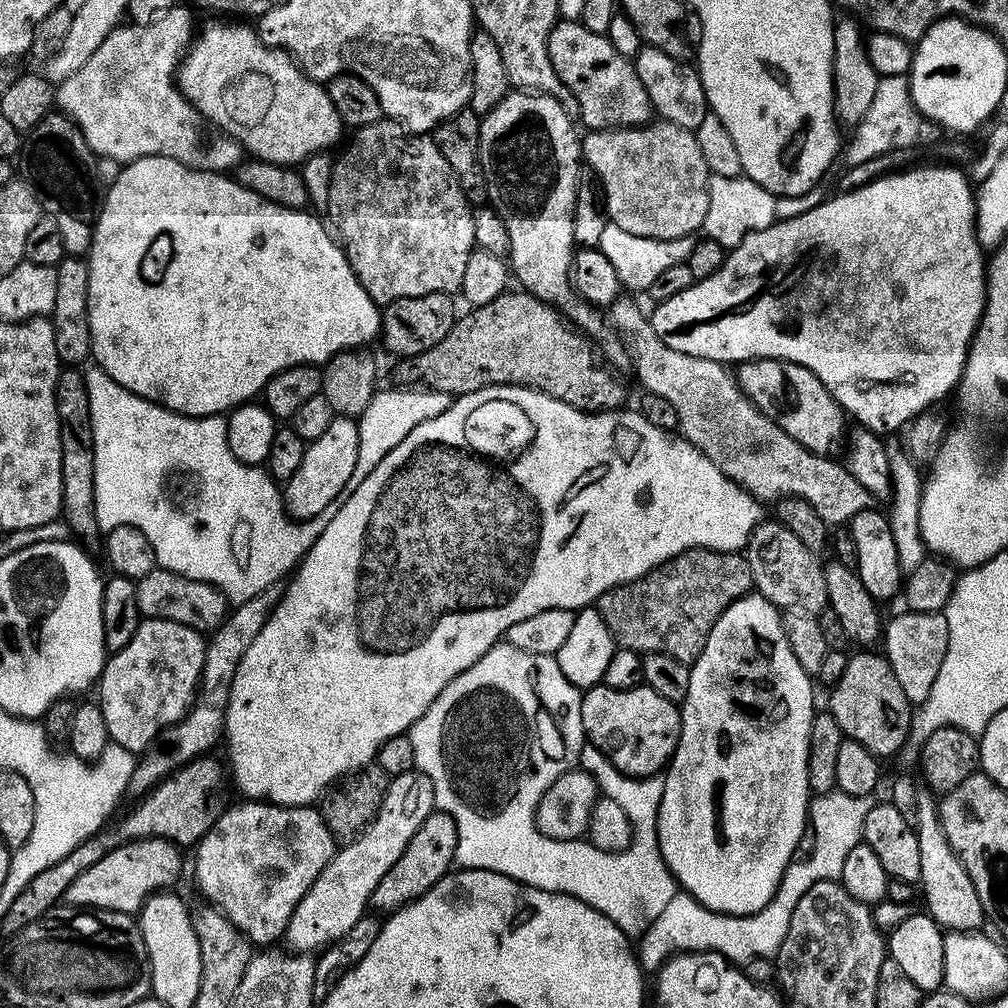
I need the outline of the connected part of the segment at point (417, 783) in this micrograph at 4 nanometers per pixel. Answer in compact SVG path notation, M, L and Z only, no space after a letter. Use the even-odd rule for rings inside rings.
M413 770L391 777L382 806L372 823L359 836L349 839L345 848L343 845L337 851L322 874L318 874L314 886L306 890L302 902L298 902L292 911L283 934L283 939L288 940L287 947L300 954L316 954L342 938L366 915L374 886L378 886L378 882L382 882L382 874L398 862L402 850L406 850L406 842L414 838L414 830L426 822L435 808L434 786L425 772Z

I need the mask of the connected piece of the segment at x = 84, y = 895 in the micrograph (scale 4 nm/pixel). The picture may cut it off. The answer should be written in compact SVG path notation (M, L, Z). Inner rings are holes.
M147 836L145 840L121 842L102 858L98 858L98 862L94 862L94 866L82 870L82 874L78 874L78 878L74 878L74 882L70 882L70 886L64 894L64 900L77 908L105 908L115 912L139 913L149 896L173 887L172 883L179 878L180 867L184 864L180 852L182 852L181 845L161 836Z

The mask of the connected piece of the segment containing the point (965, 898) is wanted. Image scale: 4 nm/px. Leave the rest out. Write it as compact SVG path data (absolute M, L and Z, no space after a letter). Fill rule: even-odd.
M927 790L918 791L918 822L914 827L922 865L918 888L919 891L920 888L924 891L927 915L948 932L980 932L983 924L986 924L982 898L978 898L978 890L974 890L974 882L970 882L966 866L962 866L962 862L954 854L940 825L937 801L933 793Z

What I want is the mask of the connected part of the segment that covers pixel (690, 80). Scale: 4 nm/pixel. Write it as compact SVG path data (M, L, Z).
M647 46L641 47L639 54L634 57L634 63L638 78L642 78L642 86L646 86L652 111L661 121L693 130L702 126L702 118L710 115L710 109L699 71L691 63Z

